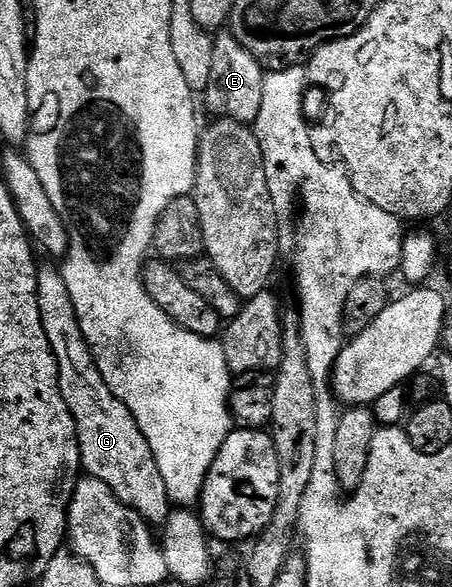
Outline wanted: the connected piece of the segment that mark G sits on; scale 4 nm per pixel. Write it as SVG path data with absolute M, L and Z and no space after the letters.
M43 265L39 269L38 303L48 344L52 344L56 356L60 396L64 396L68 412L72 412L72 420L76 420L83 471L89 477L104 480L114 495L151 527L165 527L172 503L168 488L164 488L164 476L160 476L160 468L156 468L156 456L152 456L152 448L148 448L148 440L144 440L144 432L140 432L140 424L136 424L132 412L128 412L112 388L104 384L100 368L96 368L96 360L88 348L88 340L84 340L84 332L80 332L80 320L76 318L68 284L64 284L64 276L57 265Z

